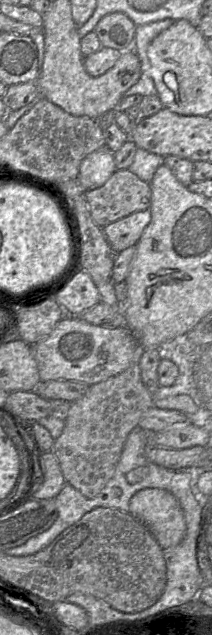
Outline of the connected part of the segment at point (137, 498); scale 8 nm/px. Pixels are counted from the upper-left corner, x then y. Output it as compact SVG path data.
M146 488L130 499L129 513L144 523L162 549L174 548L186 535L183 510L170 492Z

